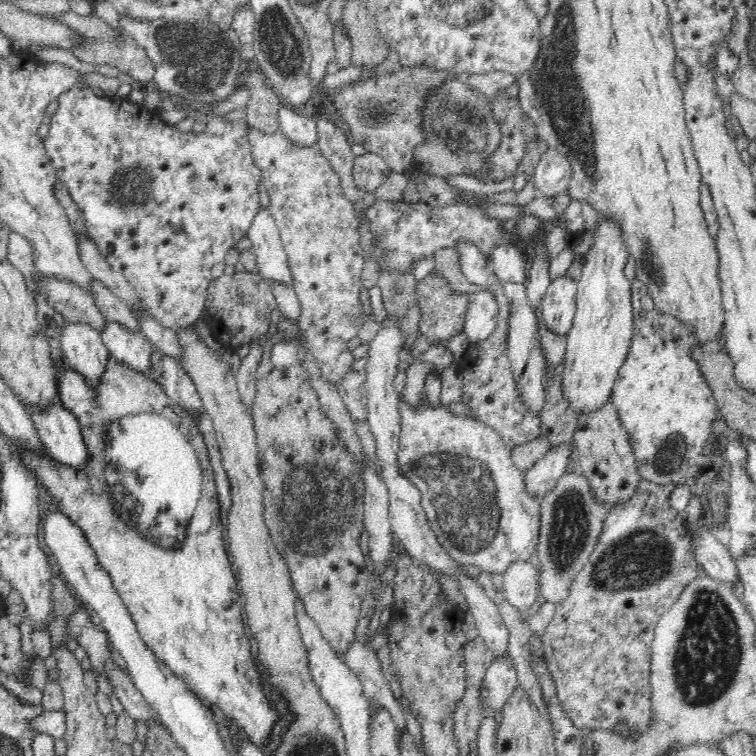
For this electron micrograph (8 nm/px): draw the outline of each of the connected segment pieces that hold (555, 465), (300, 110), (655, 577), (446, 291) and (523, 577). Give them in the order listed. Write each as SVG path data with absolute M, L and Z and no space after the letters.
M553 444L548 449L547 454L538 459L530 470L525 471L524 485L526 485L526 491L534 498L542 498L547 492L552 492L558 479L569 470L570 463L570 446L562 444Z
M308 98L304 104L282 104L277 114L280 132L283 132L296 145L315 148L318 145L315 122L320 112L321 108L318 108L318 104L312 106L312 98Z
M641 480L630 500L608 509L590 558L574 577L568 596L555 604L555 615L541 636L546 664L562 709L582 732L605 729L633 739L643 735L652 724L649 672L655 626L667 606L678 600L683 588L698 571L689 556L690 542L684 515L667 507L668 496L678 486Z
M433 270L426 278L417 283L416 288L417 308L416 312L421 316L419 329L426 336L430 346L440 348L453 336L463 332L465 327L466 312L470 294L454 293L446 279Z
M516 561L503 572L504 599L525 616L528 608L538 598L540 581L539 569L527 561Z

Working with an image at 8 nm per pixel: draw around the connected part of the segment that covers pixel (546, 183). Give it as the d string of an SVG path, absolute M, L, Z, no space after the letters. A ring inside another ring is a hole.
M556 149L541 154L532 178L534 190L544 197L556 196L569 190L572 176L570 161Z

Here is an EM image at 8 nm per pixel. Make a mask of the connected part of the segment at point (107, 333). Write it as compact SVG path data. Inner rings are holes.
M106 321L101 339L107 346L110 357L128 364L141 374L152 376L162 387L162 374L153 373L152 369L149 369L154 346L141 332L136 333L122 324Z

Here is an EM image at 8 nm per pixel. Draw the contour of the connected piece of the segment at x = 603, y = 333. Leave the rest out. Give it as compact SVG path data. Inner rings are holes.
M602 217L595 228L594 241L590 246L590 252L586 254L582 277L577 283L576 314L573 324L567 332L564 365L562 366L564 397L568 399L570 407L578 414L600 408L611 398L619 368L626 360L633 339L632 287L631 281L624 274L624 268L628 261L629 251L627 242L623 240L622 229L614 221Z

